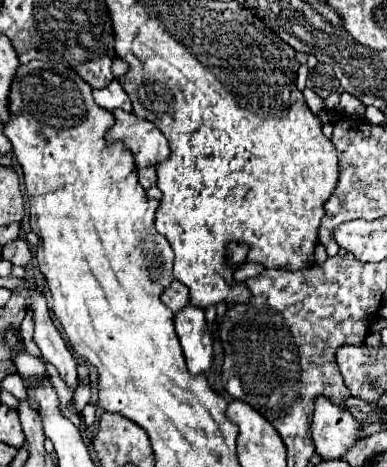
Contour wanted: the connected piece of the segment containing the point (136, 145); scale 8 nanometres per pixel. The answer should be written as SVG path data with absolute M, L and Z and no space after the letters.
M122 109L112 113L116 123L108 130L105 140L107 144L122 141L134 153L138 169L162 163L170 155L168 141L156 125Z

